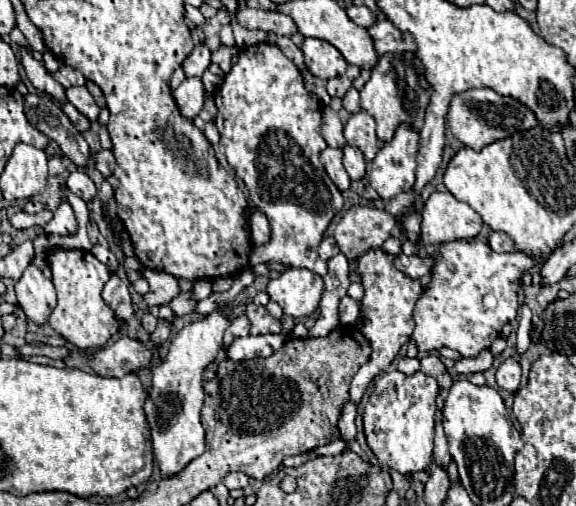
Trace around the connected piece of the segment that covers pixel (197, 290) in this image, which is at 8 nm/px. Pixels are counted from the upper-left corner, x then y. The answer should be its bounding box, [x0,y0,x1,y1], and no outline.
[192,281,212,301]

